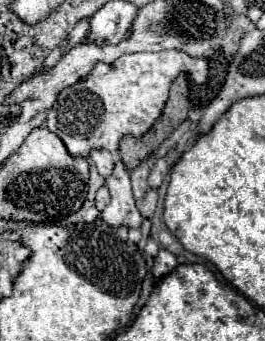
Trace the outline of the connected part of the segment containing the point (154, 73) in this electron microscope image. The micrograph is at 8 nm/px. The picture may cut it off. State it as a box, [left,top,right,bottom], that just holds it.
[47,49,207,157]

